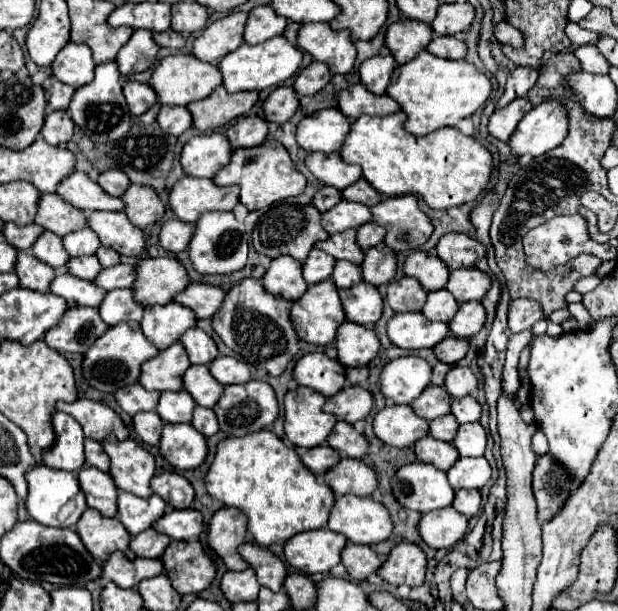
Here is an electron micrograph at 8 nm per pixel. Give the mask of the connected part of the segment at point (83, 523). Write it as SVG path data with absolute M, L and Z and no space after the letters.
M87 508L77 522L77 534L97 560L107 560L115 550L121 550L129 560L135 558L135 552L129 548L131 534L117 518L105 518L97 510Z

